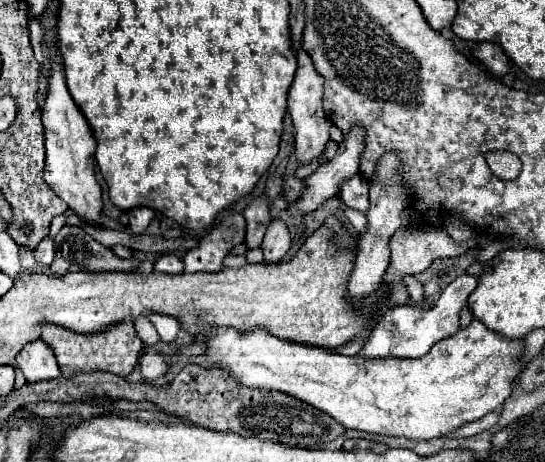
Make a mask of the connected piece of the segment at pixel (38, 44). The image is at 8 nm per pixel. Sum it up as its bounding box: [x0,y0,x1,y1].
[30,16,46,64]

